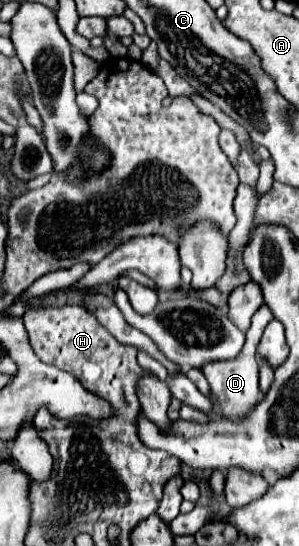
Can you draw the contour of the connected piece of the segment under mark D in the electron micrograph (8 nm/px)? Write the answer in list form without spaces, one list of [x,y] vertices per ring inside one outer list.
[[[261,306],[253,320],[251,320],[251,326],[246,333],[245,346],[243,352],[237,360],[225,360],[225,362],[209,362],[205,364],[201,370],[209,382],[209,388],[211,388],[211,400],[215,402],[215,406],[221,410],[221,416],[223,418],[245,418],[253,408],[255,404],[259,402],[259,364],[257,364],[257,344],[259,344],[259,338],[265,330],[265,326],[273,320],[273,314],[269,310],[269,306]]]

